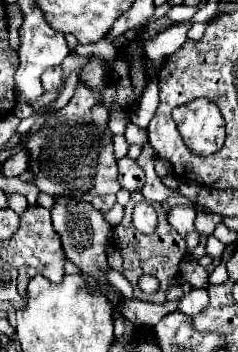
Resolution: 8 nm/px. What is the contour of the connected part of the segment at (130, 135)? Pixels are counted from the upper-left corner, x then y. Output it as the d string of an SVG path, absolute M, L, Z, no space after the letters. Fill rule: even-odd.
M132 122L126 124L126 132L124 132L124 136L126 136L126 140L128 140L130 144L138 144L138 146L142 146L142 144L148 142L144 130L140 130L140 128L138 128L136 124L132 124Z

